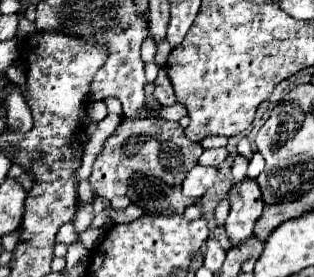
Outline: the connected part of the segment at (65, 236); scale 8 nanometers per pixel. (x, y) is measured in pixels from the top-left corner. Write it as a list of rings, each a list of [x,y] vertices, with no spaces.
[[[72,221],[60,227],[60,231],[58,231],[58,235],[56,235],[56,241],[58,241],[58,243],[66,243],[66,245],[72,245],[72,243],[78,241],[78,239],[76,239],[76,231],[74,231],[74,223],[72,223]]]

